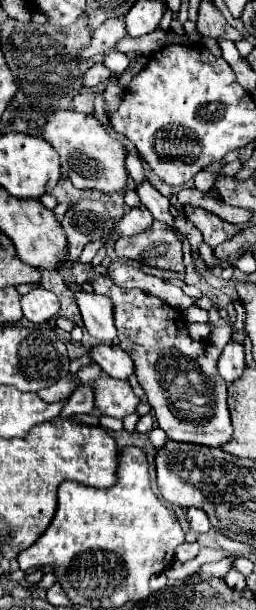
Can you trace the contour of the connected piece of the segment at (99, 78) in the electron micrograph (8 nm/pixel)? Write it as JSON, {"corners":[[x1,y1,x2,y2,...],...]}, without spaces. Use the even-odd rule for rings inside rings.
{"corners":[[94,63,86,73,84,73,84,85,86,87,100,87,110,81,110,71,102,63]]}

